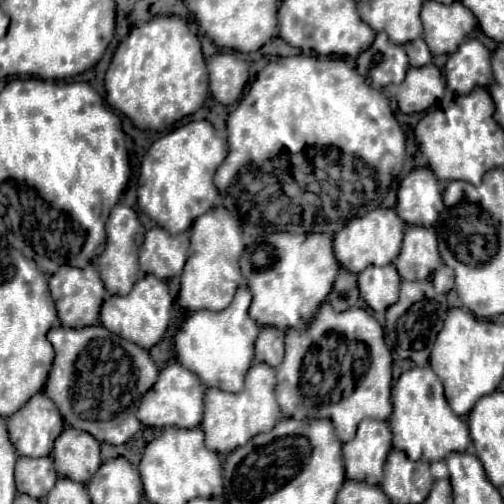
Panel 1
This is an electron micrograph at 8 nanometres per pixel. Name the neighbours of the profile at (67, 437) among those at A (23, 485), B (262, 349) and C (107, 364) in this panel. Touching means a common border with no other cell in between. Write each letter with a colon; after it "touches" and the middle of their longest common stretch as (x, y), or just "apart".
A: touches (54, 465)
B: apart
C: touches (86, 432)

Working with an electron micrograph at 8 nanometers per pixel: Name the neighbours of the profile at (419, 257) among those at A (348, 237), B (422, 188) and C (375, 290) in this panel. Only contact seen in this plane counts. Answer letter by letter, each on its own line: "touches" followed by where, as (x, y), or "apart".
A: touches (401, 244)
B: touches (421, 225)
C: touches (397, 271)

